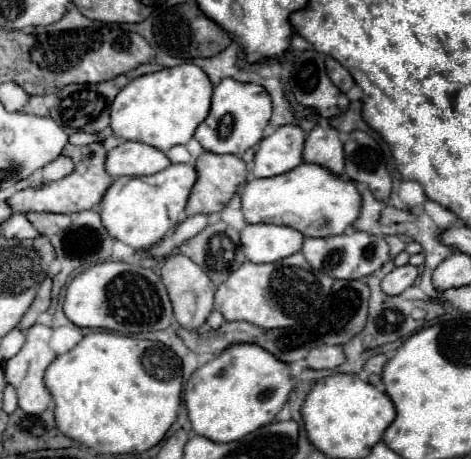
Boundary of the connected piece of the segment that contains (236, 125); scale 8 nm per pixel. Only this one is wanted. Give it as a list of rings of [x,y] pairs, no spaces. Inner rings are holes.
[[[223,79],[213,89],[211,111],[207,119],[197,127],[195,139],[211,153],[243,155],[263,139],[263,129],[271,119],[271,97],[265,87],[255,83],[241,83],[235,79]]]

